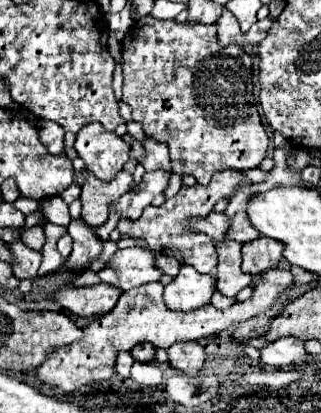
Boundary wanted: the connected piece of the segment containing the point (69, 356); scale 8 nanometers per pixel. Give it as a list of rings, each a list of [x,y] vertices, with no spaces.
[[[281,267],[269,269],[269,271],[261,273],[261,279],[253,287],[253,293],[247,301],[235,303],[225,311],[215,309],[211,303],[203,305],[199,309],[193,309],[193,311],[171,311],[163,303],[163,289],[159,283],[155,283],[155,285],[147,283],[147,285],[135,287],[131,291],[125,291],[119,297],[117,305],[109,313],[89,321],[81,329],[83,337],[79,341],[63,345],[63,347],[55,349],[53,353],[49,353],[45,363],[37,369],[37,377],[43,383],[61,387],[65,393],[73,393],[79,387],[89,385],[89,383],[107,381],[113,375],[113,365],[115,365],[115,357],[119,351],[131,351],[133,345],[143,343],[143,341],[149,341],[155,347],[169,349],[175,343],[197,341],[197,339],[209,337],[213,333],[233,329],[235,325],[269,309],[285,291],[293,289],[293,281],[295,281],[295,275],[289,269],[281,269]]]

